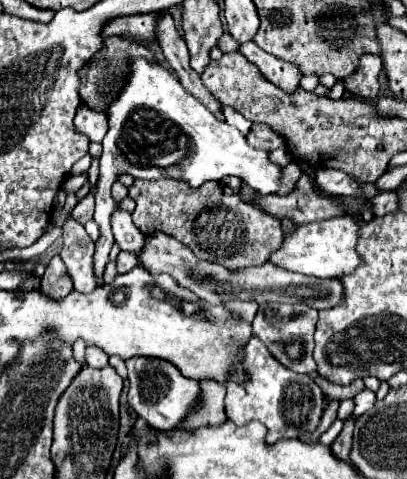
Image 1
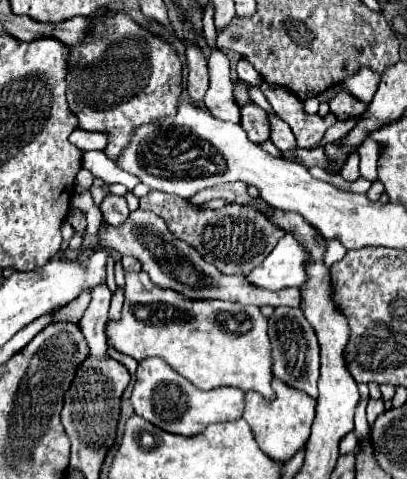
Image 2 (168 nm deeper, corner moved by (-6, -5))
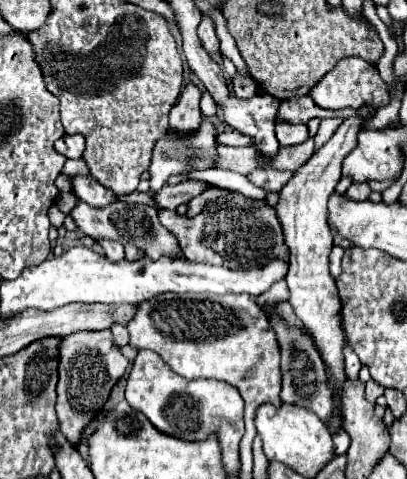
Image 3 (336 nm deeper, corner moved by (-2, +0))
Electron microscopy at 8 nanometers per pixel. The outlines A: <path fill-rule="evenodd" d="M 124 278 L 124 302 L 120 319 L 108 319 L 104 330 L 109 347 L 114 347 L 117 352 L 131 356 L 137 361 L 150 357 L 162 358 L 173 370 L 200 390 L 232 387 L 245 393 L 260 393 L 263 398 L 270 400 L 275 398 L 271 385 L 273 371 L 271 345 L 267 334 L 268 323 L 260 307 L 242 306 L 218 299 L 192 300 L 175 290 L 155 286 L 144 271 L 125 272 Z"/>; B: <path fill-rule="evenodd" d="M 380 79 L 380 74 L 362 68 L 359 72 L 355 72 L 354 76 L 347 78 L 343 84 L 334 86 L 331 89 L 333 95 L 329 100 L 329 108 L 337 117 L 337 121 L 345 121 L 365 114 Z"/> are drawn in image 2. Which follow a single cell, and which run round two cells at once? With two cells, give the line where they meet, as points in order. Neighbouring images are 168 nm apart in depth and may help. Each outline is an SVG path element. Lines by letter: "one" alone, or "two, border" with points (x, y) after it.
A: one
B: two, border (333, 94), (342, 86), (357, 99), (368, 103)

